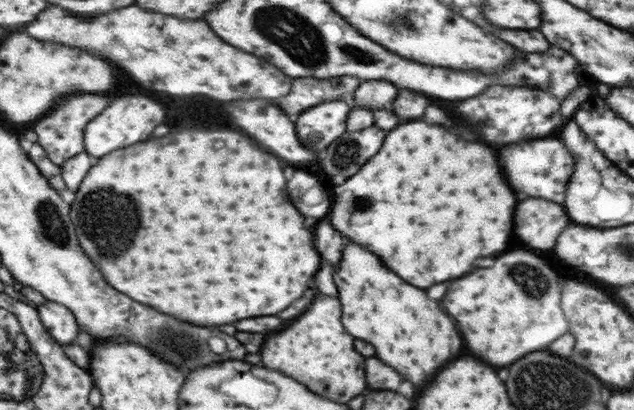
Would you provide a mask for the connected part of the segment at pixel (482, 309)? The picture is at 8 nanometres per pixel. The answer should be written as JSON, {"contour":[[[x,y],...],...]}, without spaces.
{"contour":[[[509,251],[493,261],[487,269],[475,269],[467,277],[459,277],[447,285],[447,291],[441,299],[443,309],[459,321],[463,337],[467,337],[467,349],[479,359],[495,367],[505,367],[519,357],[545,349],[553,339],[561,337],[567,331],[567,321],[559,309],[559,283],[557,275],[535,255],[527,251]]]}

